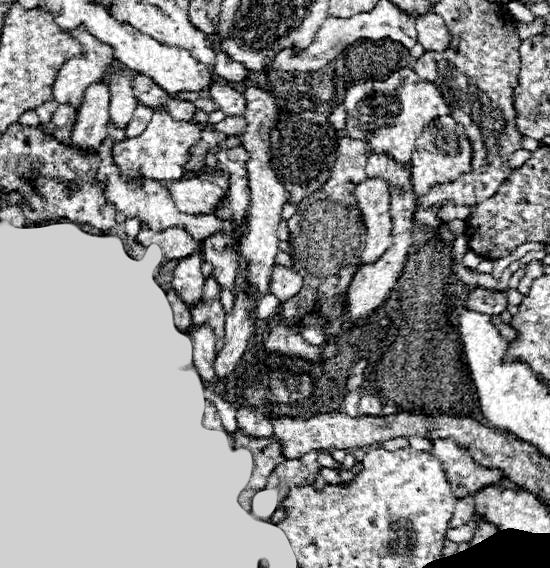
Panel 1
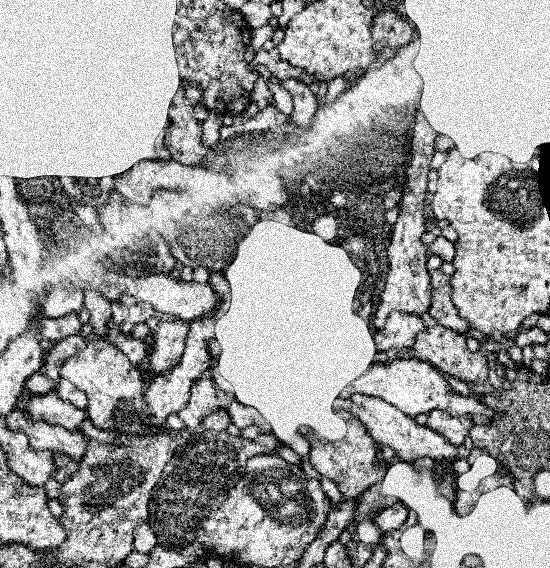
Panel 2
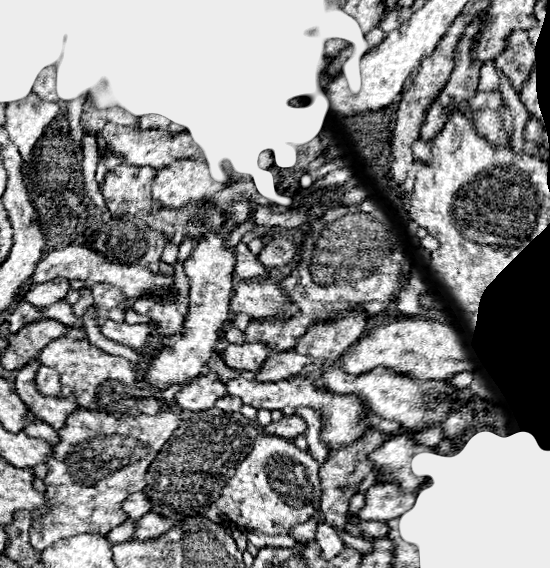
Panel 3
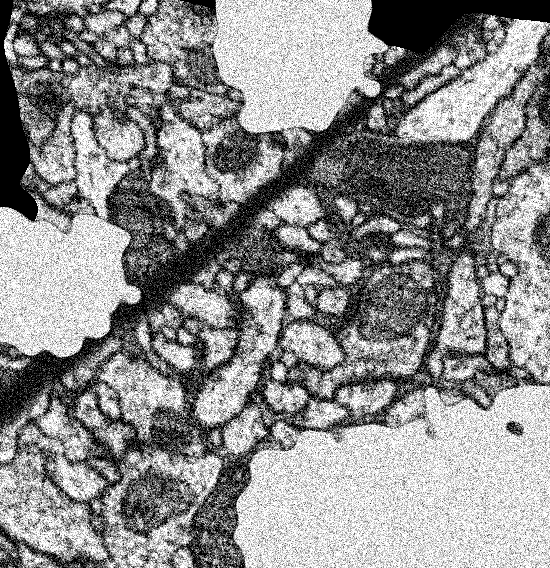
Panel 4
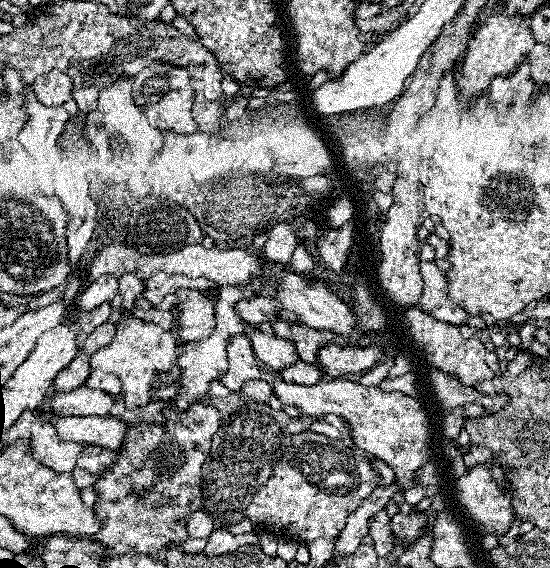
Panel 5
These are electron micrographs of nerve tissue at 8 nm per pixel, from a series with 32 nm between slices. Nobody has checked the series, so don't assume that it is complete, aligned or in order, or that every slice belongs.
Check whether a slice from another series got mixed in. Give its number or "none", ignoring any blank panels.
none

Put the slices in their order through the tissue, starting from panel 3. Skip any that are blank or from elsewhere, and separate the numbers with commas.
3, 4, 2, 5, 1

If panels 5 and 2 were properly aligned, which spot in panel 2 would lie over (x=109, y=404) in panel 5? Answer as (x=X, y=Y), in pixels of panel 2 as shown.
(x=77, y=419)

